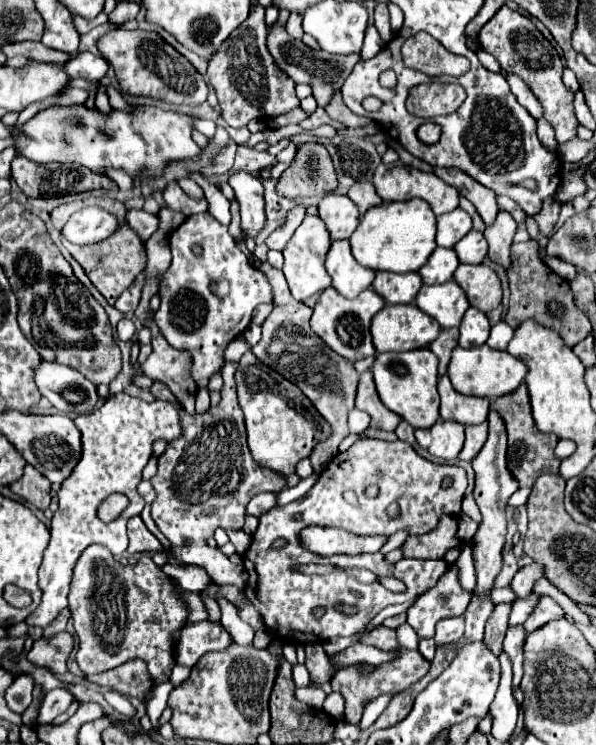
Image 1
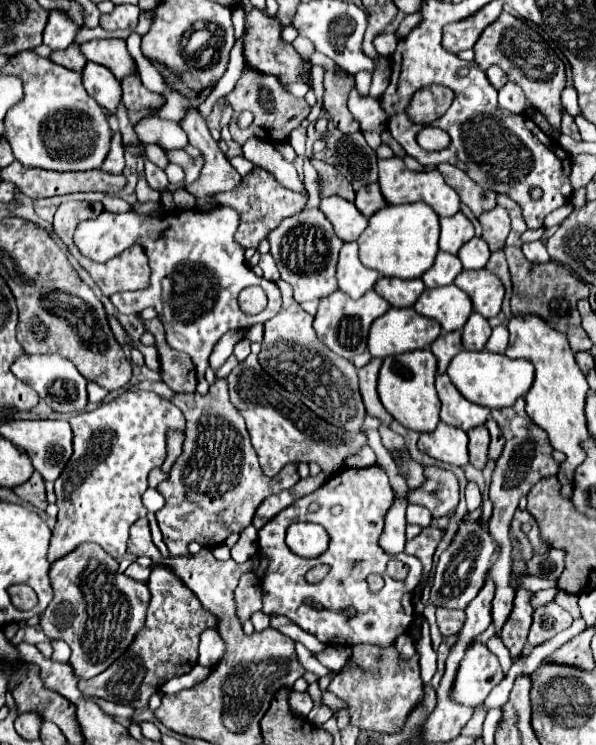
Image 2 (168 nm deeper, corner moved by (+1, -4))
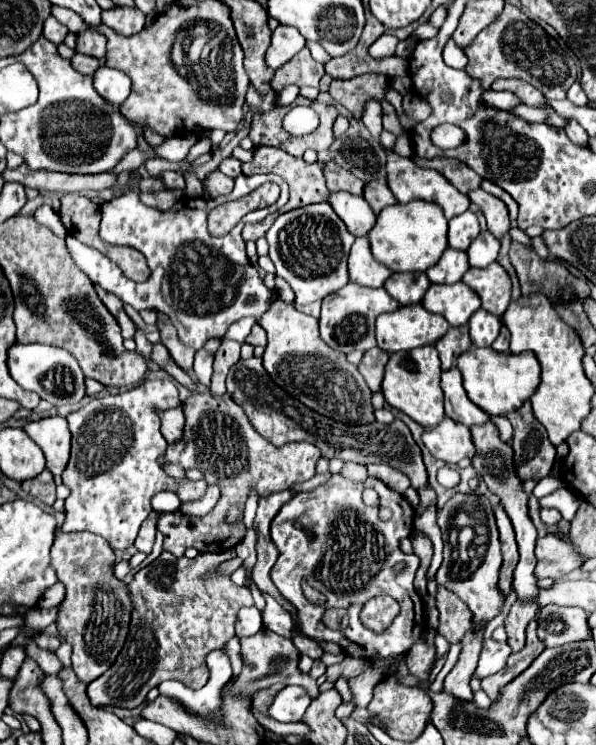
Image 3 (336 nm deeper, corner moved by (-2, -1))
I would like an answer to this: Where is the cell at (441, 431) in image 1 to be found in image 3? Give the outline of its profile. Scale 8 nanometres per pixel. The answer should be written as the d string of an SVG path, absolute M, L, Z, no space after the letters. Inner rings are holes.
M445 417L437 427L425 429L423 443L435 459L441 459L449 465L455 465L461 459L475 455L469 429L449 417Z

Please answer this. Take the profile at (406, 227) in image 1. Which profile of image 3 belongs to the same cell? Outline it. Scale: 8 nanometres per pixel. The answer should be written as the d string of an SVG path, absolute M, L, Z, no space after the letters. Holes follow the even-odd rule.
M409 201L407 205L391 205L387 209L383 209L377 215L377 223L369 233L369 241L371 241L371 251L373 257L387 265L393 271L427 271L431 265L435 265L439 261L439 257L443 255L445 247L447 247L447 219L443 215L443 209L435 203L429 201Z

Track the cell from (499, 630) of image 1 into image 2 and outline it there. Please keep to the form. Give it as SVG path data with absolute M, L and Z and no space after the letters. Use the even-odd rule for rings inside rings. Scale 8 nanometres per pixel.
M518 398L514 406L508 408L494 408L492 410L492 418L498 422L504 438L506 438L506 446L502 450L502 456L496 462L494 474L492 474L492 484L490 484L490 502L494 506L492 510L492 518L490 518L490 534L498 544L498 554L492 562L490 568L490 576L496 582L496 598L492 600L492 624L496 628L496 636L500 636L500 626L504 626L504 622L508 622L508 614L512 612L512 594L516 594L510 588L510 568L512 568L512 544L508 538L508 530L510 530L510 520L518 508L518 502L522 496L526 496L530 492L530 488L540 482L542 478L548 476L556 476L558 474L558 462L552 458L552 444L546 436L546 432L536 426L526 410L524 410L524 398Z

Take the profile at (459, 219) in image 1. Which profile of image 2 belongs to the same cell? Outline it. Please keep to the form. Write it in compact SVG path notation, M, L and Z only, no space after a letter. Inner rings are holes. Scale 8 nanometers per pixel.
M462 212L440 218L440 226L440 250L450 254L456 254L474 236L474 226Z

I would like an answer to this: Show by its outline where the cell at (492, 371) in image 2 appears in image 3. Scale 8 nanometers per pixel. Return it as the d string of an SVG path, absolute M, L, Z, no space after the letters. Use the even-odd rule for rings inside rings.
M469 349L457 359L457 367L463 375L463 387L469 395L469 399L479 405L489 417L507 415L511 411L517 411L537 389L541 383L541 369L537 357L527 353L495 353L493 349Z

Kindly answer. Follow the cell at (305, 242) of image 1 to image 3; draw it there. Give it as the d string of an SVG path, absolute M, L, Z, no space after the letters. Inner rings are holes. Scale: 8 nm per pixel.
M315 203L281 213L265 237L269 241L269 257L277 267L277 277L285 279L293 289L296 309L318 318L323 297L349 283L347 257L355 237L343 227L343 221L329 203Z

